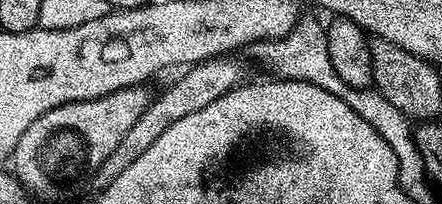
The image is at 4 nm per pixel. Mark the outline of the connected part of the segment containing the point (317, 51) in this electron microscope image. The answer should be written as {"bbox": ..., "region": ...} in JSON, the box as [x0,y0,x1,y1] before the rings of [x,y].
{"bbox":[249,18,413,154],"region":[[[300,18],[293,26],[293,30],[289,30],[289,34],[276,40],[261,40],[257,44],[252,44],[249,52],[252,52],[271,71],[268,73],[274,74],[276,77],[297,82],[309,82],[313,86],[321,86],[321,90],[329,90],[329,94],[341,98],[341,102],[345,102],[353,111],[361,114],[361,118],[365,118],[365,122],[369,122],[369,126],[375,127],[379,124],[377,131],[381,134],[381,138],[385,138],[385,142],[389,143],[395,140],[395,145],[391,149],[399,148],[396,154],[407,152],[407,148],[403,148],[403,144],[399,144],[399,140],[403,140],[403,136],[407,136],[413,130],[412,121],[404,112],[397,110],[397,106],[393,106],[393,102],[389,102],[379,91],[371,88],[354,89],[352,86],[347,86],[334,73],[329,58],[327,29],[323,24],[319,25],[315,20]]]}

